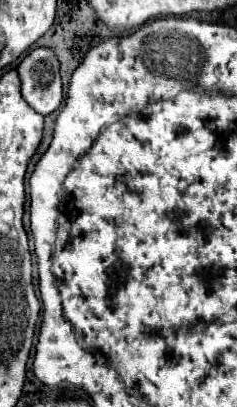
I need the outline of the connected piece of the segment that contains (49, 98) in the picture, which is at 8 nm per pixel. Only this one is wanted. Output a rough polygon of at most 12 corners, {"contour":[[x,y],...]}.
{"contour":[[35,48],[17,66],[21,94],[43,116],[59,108],[59,60]]}

